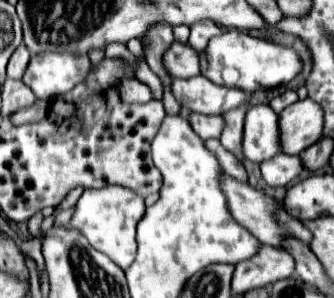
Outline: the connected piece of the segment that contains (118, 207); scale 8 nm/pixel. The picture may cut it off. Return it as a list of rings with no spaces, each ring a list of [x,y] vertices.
[[[108,185],[102,189],[86,189],[78,203],[74,205],[74,215],[72,219],[64,225],[64,229],[74,227],[80,231],[88,243],[98,249],[100,253],[108,255],[118,267],[126,269],[132,265],[134,255],[136,255],[136,225],[144,217],[144,199],[136,195],[134,191],[118,185]]]

